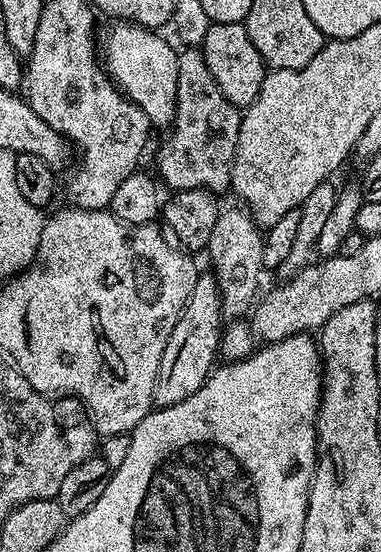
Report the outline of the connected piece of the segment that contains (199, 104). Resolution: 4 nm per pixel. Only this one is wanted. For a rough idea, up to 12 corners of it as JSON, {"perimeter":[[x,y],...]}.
{"perimeter":[[199,48],[179,54],[176,114],[155,172],[227,194],[241,110]]}

